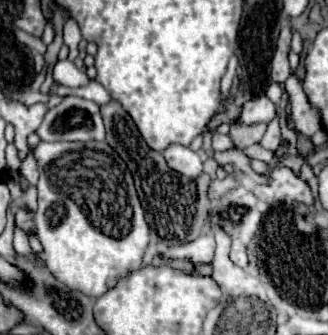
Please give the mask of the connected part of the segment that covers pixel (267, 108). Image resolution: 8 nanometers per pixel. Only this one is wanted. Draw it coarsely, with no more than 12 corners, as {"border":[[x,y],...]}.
{"border":[[266,96],[244,104],[240,122],[260,124],[276,118],[276,106]]}

